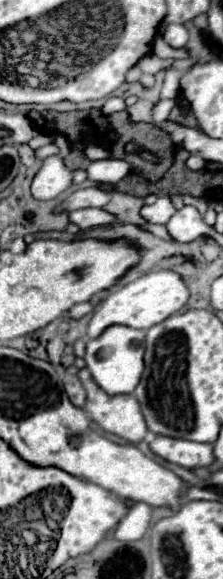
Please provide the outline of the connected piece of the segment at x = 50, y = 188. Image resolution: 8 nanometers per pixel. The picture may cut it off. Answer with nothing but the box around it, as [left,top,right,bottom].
[32,156,72,200]

